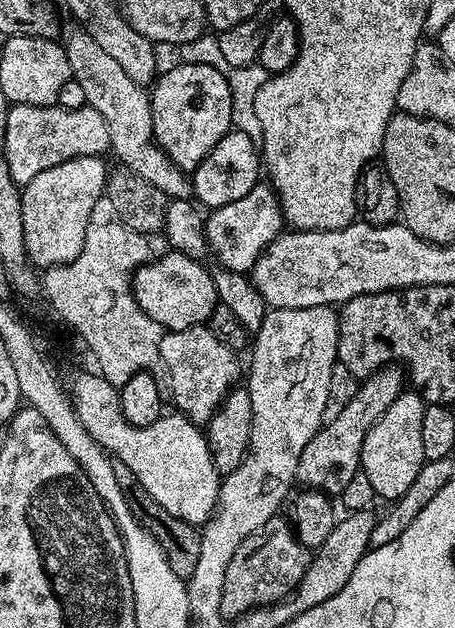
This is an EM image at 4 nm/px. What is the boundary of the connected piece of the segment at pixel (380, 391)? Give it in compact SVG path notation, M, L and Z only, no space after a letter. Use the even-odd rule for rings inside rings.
M395 362L384 364L370 376L358 381L357 387L359 389L340 406L339 413L335 417L332 415L329 422L324 423L319 433L311 439L309 446L301 450L301 462L297 462L295 478L304 489L325 492L332 498L342 494L349 478L361 471L359 459L361 446L365 444L365 434L393 404L399 393L404 391L404 369Z

